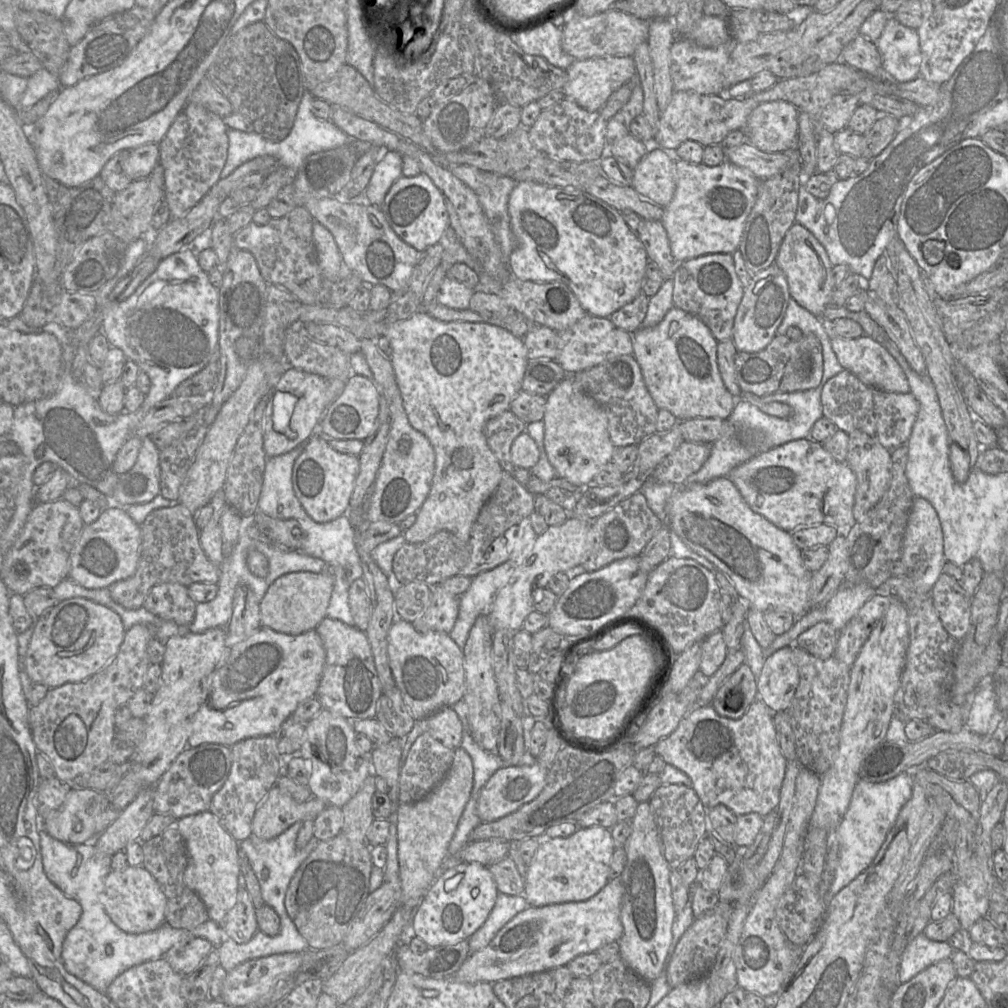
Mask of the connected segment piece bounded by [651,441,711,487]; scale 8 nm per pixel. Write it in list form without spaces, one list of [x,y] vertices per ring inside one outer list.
[[[684,441],[660,462],[651,478],[661,483],[673,483],[679,487],[703,466],[710,453],[711,444]]]

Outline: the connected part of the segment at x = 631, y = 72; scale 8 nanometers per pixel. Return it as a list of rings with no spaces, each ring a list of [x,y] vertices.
[[[603,56],[576,60],[566,72],[567,82],[563,88],[565,97],[589,112],[599,112],[616,90],[628,81],[636,80],[636,67],[632,56]]]

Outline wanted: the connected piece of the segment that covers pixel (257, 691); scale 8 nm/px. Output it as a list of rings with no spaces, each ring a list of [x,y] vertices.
[[[262,626],[250,637],[235,643],[227,662],[213,673],[208,697],[193,717],[188,747],[208,743],[232,747],[247,738],[274,735],[302,702],[316,697],[325,658],[323,642],[315,629],[288,635]]]

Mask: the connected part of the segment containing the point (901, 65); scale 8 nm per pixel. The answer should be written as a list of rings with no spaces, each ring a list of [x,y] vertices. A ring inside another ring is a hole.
[[[890,16],[881,36],[873,43],[881,55],[884,71],[894,82],[908,82],[920,76],[922,56],[917,29],[904,26]]]

